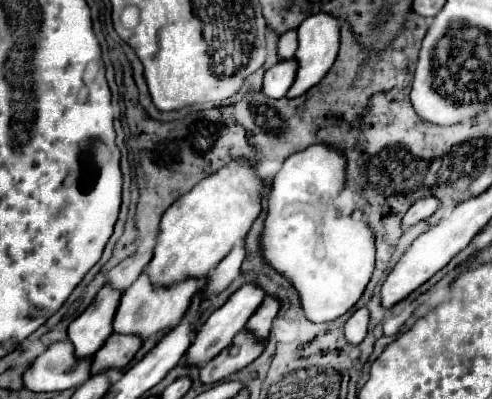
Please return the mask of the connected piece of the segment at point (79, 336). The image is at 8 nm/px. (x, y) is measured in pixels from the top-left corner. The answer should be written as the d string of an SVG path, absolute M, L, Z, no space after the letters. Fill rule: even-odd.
M105 284L97 292L91 306L69 324L69 340L73 342L77 356L93 356L111 336L113 316L117 312L121 294L121 290L115 290Z

